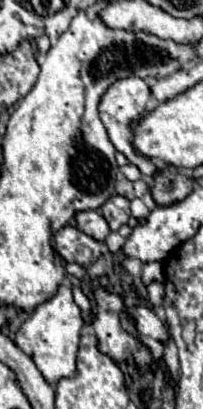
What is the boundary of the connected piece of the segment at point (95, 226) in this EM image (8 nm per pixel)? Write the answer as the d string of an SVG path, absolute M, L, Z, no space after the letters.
M95 210L77 212L75 220L77 220L77 228L79 228L81 232L89 234L91 238L97 238L99 242L103 242L105 236L111 232L111 230L107 230L107 222L105 222L105 218L101 218L101 214L95 212Z

